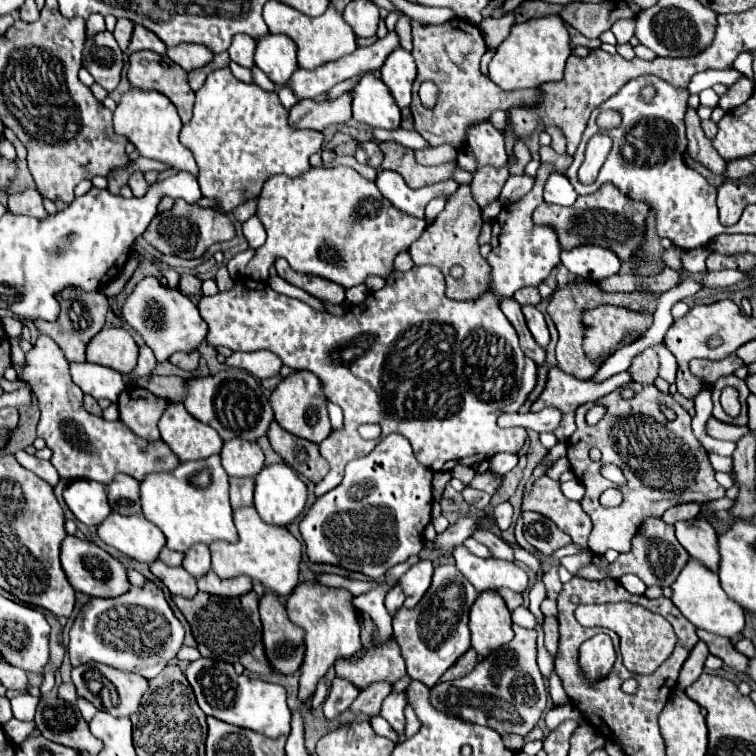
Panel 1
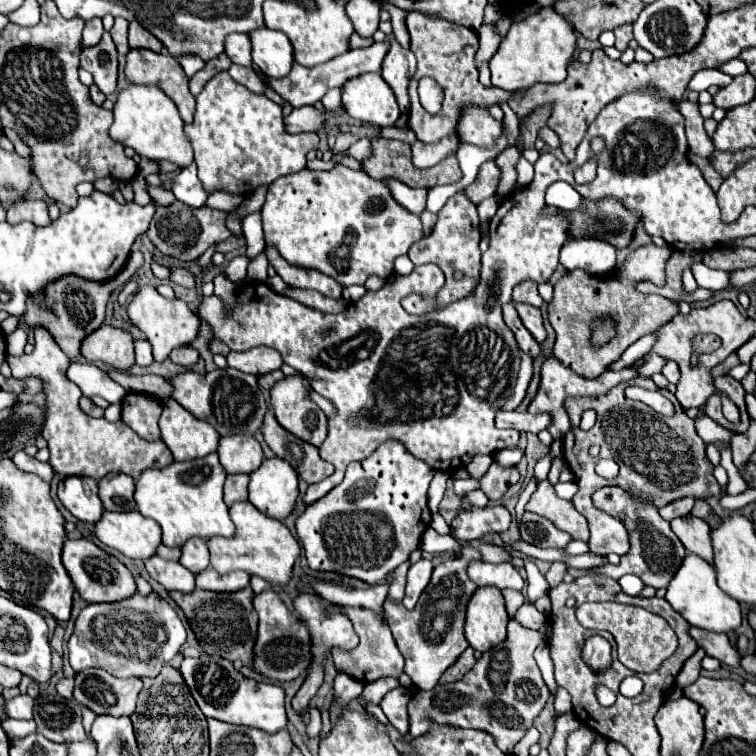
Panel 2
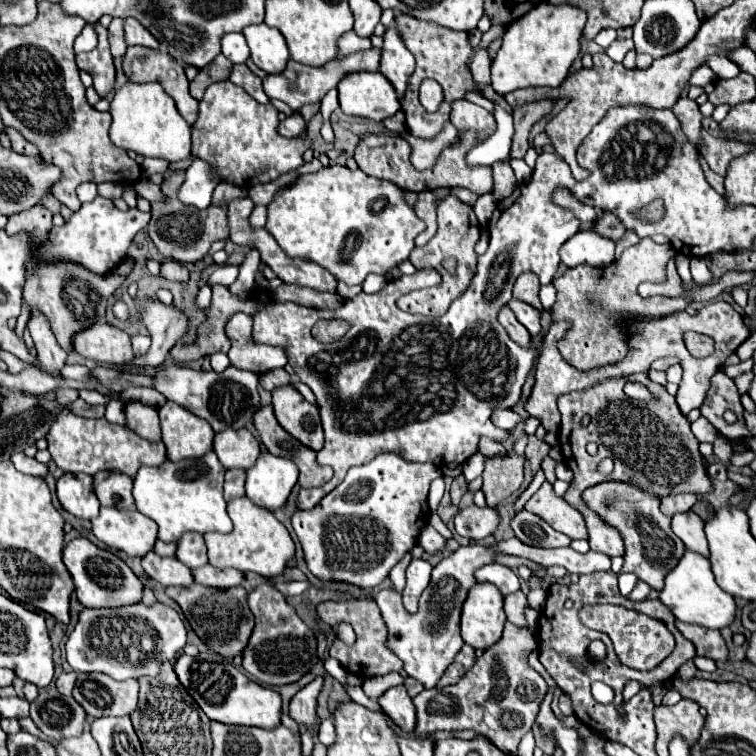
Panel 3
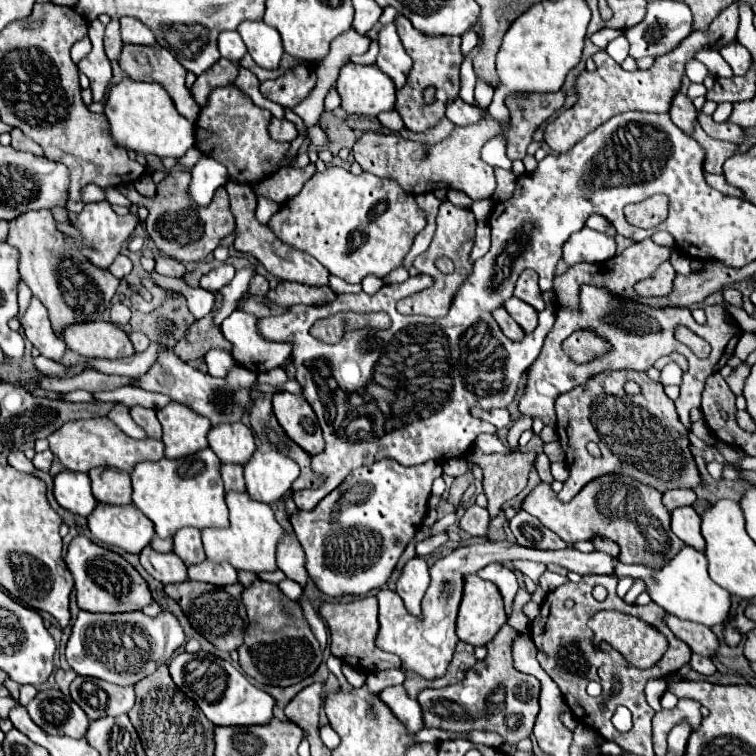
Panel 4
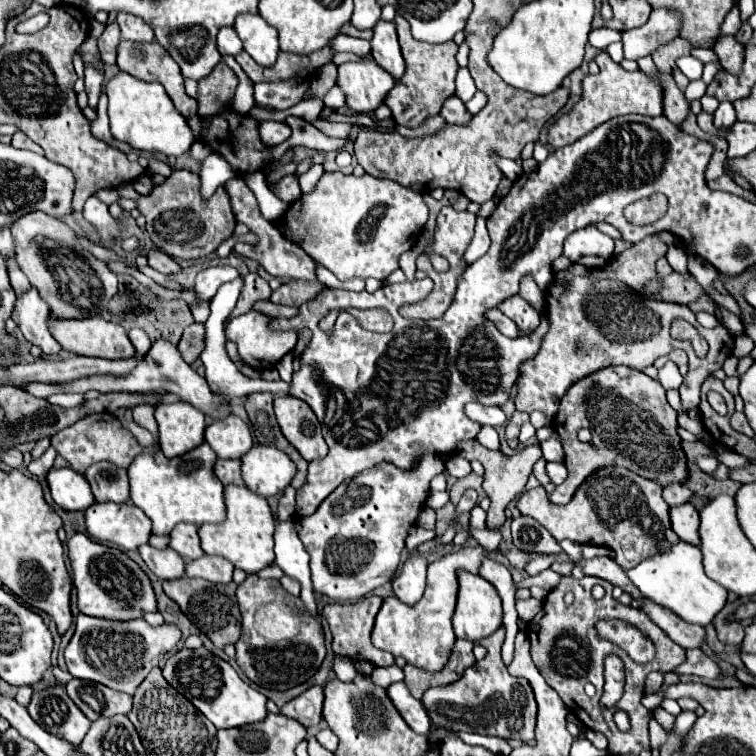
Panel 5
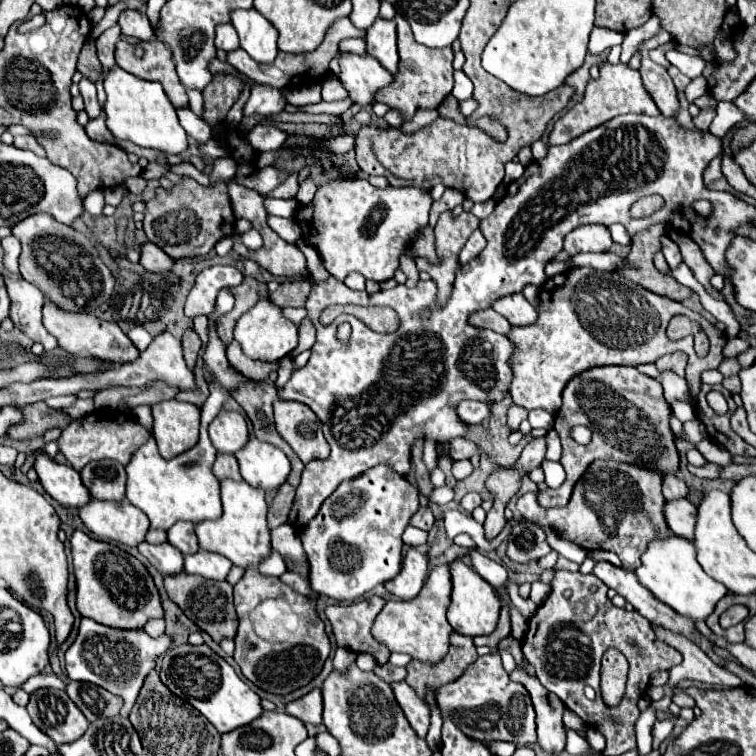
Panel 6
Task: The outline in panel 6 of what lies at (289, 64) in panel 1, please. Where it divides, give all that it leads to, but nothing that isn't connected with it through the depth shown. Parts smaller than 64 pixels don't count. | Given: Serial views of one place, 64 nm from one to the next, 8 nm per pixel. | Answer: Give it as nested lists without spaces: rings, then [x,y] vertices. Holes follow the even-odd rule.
[[[236,10],[232,14],[232,26],[240,36],[240,46],[260,64],[274,62],[278,54],[278,30],[258,10]]]

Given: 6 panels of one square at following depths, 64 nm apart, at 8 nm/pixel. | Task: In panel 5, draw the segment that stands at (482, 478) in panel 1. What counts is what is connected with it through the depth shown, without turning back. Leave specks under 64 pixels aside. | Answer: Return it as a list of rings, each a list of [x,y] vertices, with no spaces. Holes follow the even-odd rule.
[[[476,440],[474,442],[462,442],[462,450],[458,450],[460,456],[464,456],[466,460],[478,460],[482,466],[484,466],[484,484],[486,484],[486,494],[488,498],[492,500],[490,504],[490,510],[488,510],[488,528],[500,528],[506,520],[504,516],[504,508],[510,500],[518,498],[522,492],[524,492],[524,486],[528,482],[528,476],[532,472],[532,466],[534,462],[542,456],[542,450],[540,446],[526,446],[522,452],[514,454],[514,456],[506,456],[502,452],[492,452],[492,450],[486,450],[484,446],[480,446]]]

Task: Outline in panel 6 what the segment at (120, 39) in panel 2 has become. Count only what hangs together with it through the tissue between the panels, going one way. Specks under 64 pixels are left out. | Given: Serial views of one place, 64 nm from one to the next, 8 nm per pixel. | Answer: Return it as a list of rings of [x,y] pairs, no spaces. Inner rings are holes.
[[[114,24],[112,28],[108,28],[106,32],[102,32],[96,40],[96,48],[98,48],[98,58],[104,66],[104,70],[110,70],[116,66],[114,62],[114,50],[116,50],[116,42],[120,40],[120,26]]]

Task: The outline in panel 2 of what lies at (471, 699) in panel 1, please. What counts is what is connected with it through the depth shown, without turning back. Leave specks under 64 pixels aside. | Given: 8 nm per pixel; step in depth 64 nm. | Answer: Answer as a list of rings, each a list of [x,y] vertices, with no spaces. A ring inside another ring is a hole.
[[[510,620],[506,642],[482,654],[476,666],[462,680],[436,684],[432,690],[412,696],[408,704],[410,736],[416,738],[418,734],[424,734],[428,730],[426,718],[434,718],[436,722],[448,726],[486,730],[494,736],[502,752],[512,752],[516,742],[526,734],[528,728],[532,728],[534,718],[542,712],[550,696],[550,690],[542,680],[542,674],[532,656],[540,642],[542,636],[538,630],[528,630]]]

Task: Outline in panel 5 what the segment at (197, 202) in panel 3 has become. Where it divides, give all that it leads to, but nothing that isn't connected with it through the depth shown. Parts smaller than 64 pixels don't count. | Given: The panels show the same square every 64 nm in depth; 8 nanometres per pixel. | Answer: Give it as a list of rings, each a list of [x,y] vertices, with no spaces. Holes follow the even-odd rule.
[[[210,154],[208,158],[204,158],[198,172],[200,196],[210,198],[218,186],[224,186],[234,176],[236,174],[230,170],[230,166],[226,166],[226,162],[222,162],[222,158],[218,158],[218,154]]]

